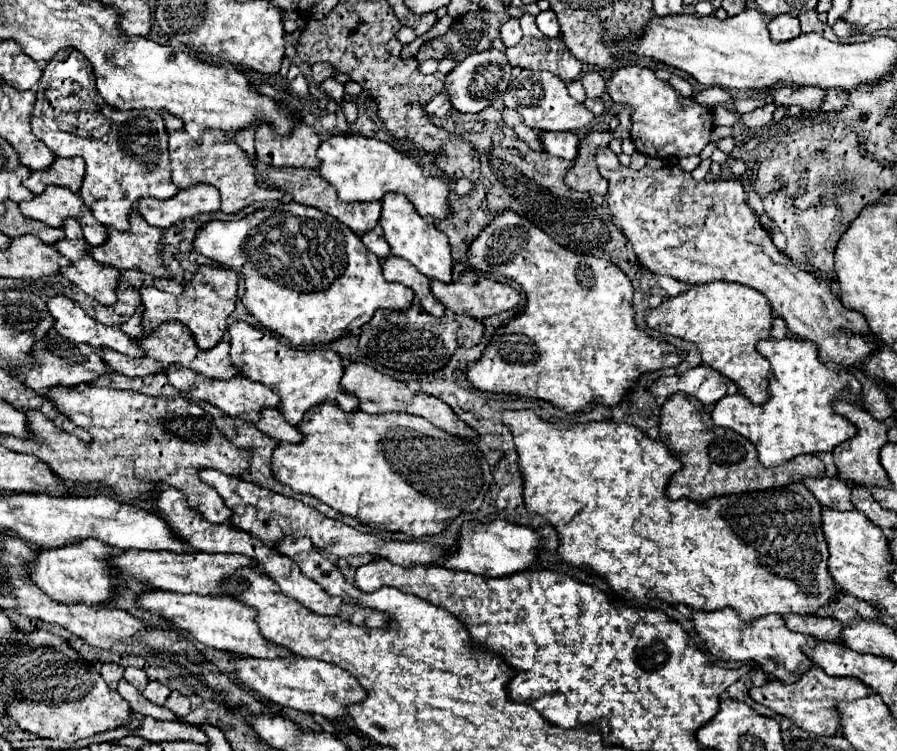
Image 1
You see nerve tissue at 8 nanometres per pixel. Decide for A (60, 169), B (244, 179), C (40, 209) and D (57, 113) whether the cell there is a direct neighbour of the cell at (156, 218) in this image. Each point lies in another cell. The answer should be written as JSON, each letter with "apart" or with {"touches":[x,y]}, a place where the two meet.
{"A":"apart","B":{"touches":[207,184]},"C":"apart","D":{"touches":[156,198]}}

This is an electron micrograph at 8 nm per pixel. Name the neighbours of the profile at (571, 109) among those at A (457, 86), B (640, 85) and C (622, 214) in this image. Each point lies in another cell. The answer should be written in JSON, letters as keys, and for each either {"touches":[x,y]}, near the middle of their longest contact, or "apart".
{"A":{"touches":[506,88]},"B":"apart","C":"apart"}

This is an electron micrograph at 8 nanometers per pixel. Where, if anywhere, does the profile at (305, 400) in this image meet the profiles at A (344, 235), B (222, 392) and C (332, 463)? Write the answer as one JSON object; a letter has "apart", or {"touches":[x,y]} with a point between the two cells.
{"A":{"touches":[280,337]},"B":{"touches":[266,387]},"C":{"touches":[324,402]}}

